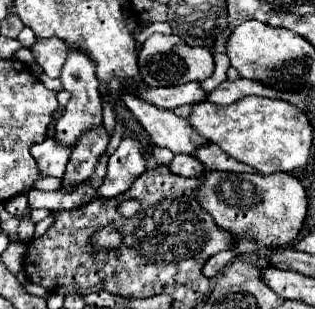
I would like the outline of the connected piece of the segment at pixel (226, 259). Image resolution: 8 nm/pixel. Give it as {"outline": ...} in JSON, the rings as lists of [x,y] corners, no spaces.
{"outline":[[[225,250],[225,252],[219,252],[219,254],[211,256],[211,258],[207,260],[207,264],[203,266],[203,274],[205,274],[207,278],[213,278],[213,276],[221,274],[223,268],[225,268],[233,258],[237,258],[237,256],[239,256],[239,252],[235,252],[235,250]]]}

